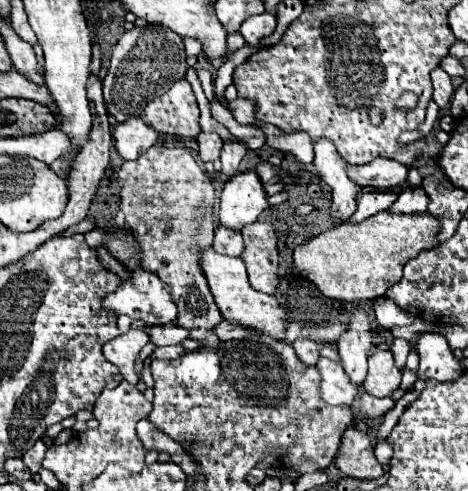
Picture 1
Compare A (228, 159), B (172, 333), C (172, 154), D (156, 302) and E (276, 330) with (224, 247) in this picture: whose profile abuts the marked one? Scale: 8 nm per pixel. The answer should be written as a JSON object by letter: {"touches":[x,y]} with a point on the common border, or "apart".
{"A":"apart","B":"apart","C":{"touches":[214,235]},"D":"apart","E":{"touches":[222,253]}}

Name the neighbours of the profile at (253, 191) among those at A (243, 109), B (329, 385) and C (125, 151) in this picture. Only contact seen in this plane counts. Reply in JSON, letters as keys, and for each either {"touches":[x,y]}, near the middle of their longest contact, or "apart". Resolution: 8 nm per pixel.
{"A":"apart","B":"apart","C":"apart"}

